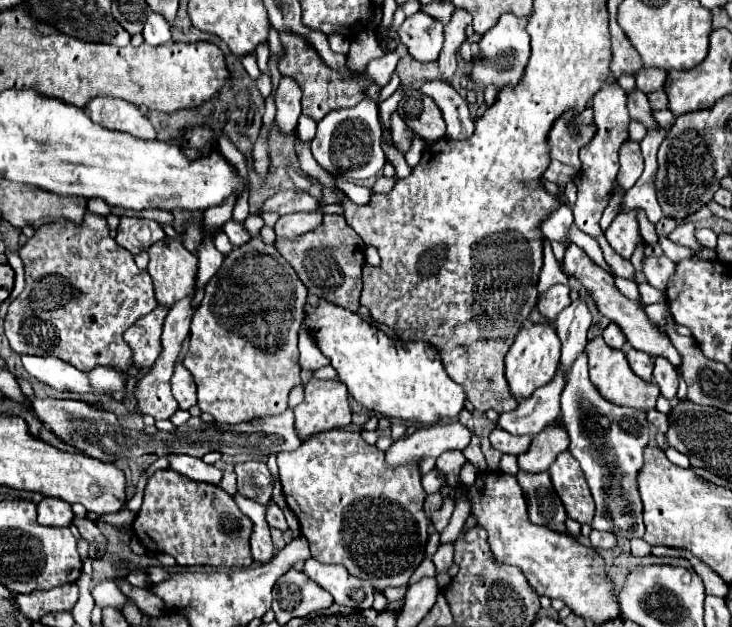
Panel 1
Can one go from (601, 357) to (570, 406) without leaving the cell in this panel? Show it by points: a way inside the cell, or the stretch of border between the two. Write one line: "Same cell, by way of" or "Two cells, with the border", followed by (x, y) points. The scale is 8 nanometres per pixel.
Two cells, with the border (586, 350), (588, 353), (588, 372), (591, 381), (597, 386), (598, 392), (607, 398), (607, 401), (611, 401), (611, 403), (615, 403), (618, 406)

